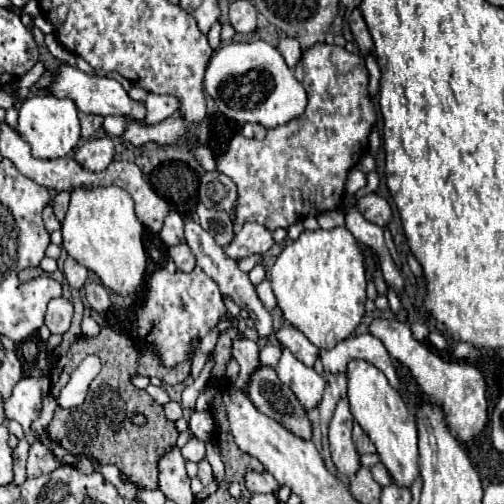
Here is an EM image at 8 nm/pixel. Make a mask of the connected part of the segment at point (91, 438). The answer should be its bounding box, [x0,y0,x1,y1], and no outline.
[48,327,178,489]

